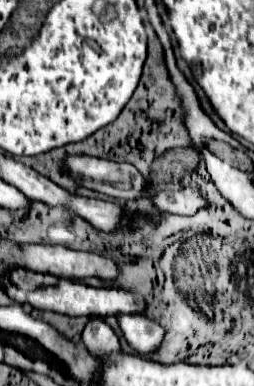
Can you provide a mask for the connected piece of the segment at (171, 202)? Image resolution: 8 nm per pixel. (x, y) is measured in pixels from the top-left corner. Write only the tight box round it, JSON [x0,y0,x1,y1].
[153,188,205,214]

